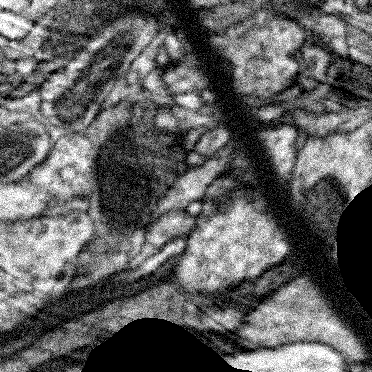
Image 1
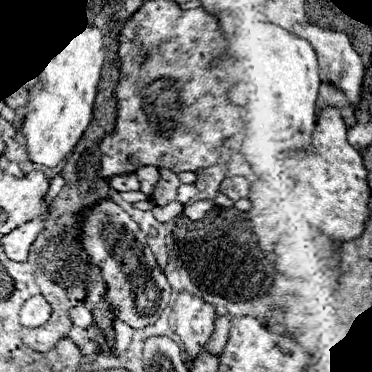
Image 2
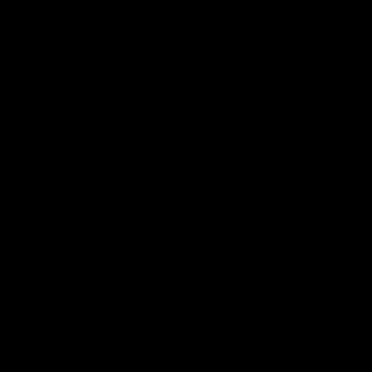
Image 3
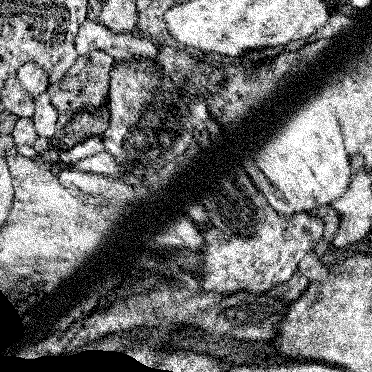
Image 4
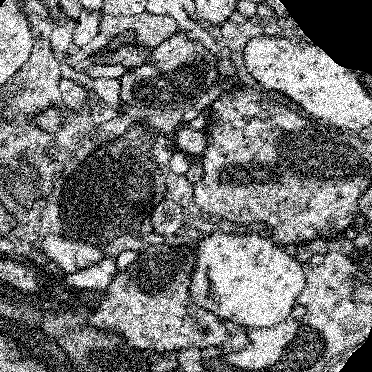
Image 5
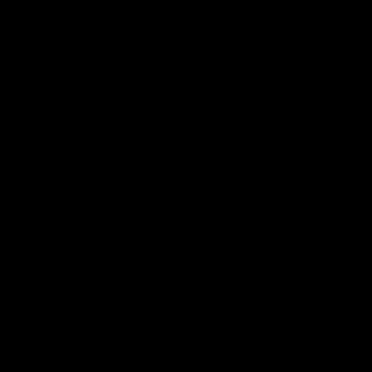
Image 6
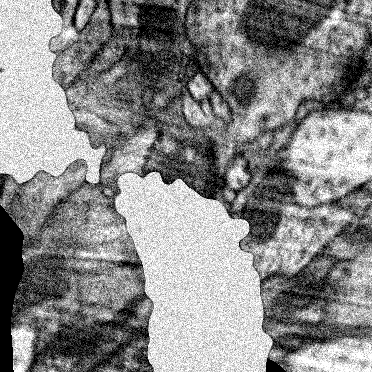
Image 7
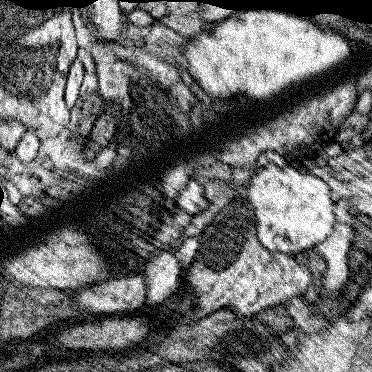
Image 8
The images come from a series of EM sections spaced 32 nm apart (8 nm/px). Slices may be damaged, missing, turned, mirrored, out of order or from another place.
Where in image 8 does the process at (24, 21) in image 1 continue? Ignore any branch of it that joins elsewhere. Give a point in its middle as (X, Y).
(9, 135)

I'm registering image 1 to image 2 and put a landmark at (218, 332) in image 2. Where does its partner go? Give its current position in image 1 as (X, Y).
(66, 202)

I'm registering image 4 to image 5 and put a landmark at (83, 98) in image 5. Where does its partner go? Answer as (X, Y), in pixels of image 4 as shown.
(98, 186)

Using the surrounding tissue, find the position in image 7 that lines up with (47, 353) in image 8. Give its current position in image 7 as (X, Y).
(128, 334)

